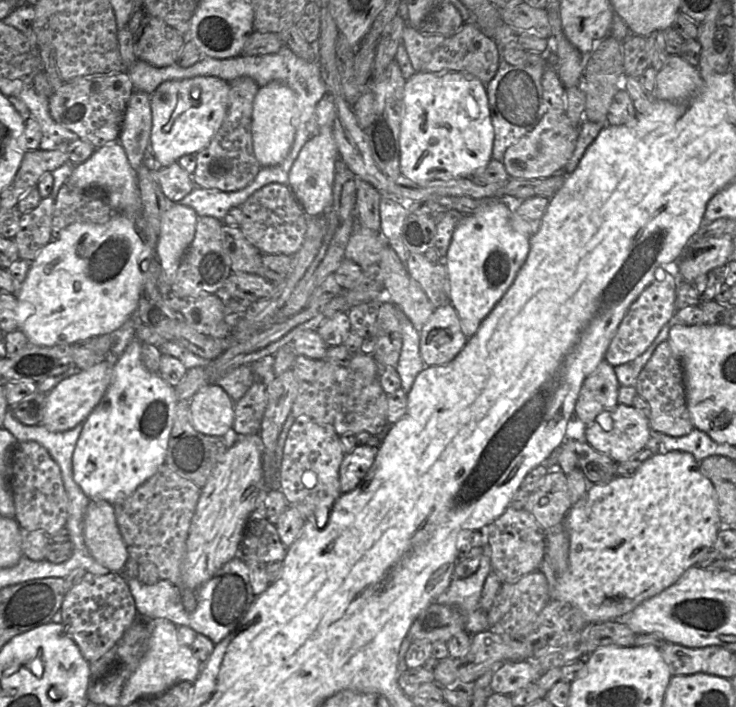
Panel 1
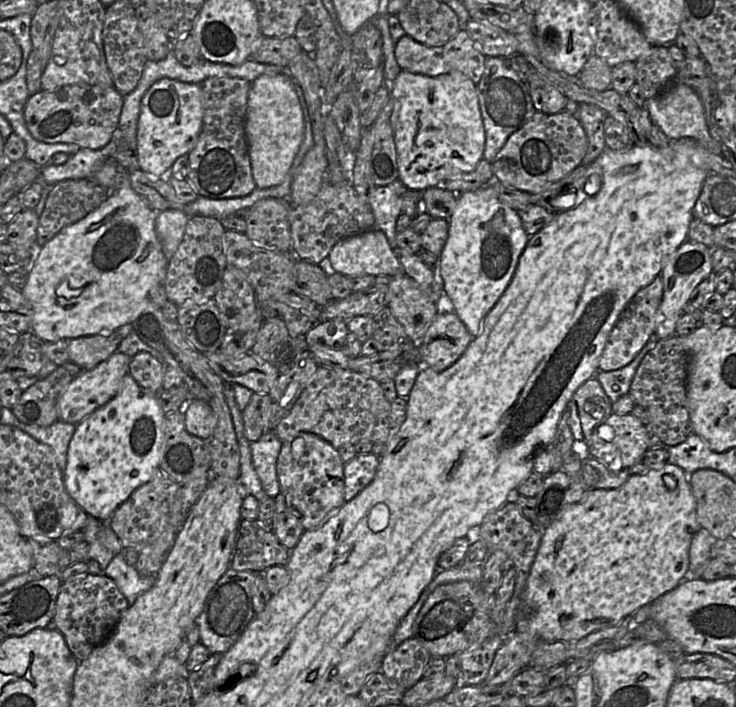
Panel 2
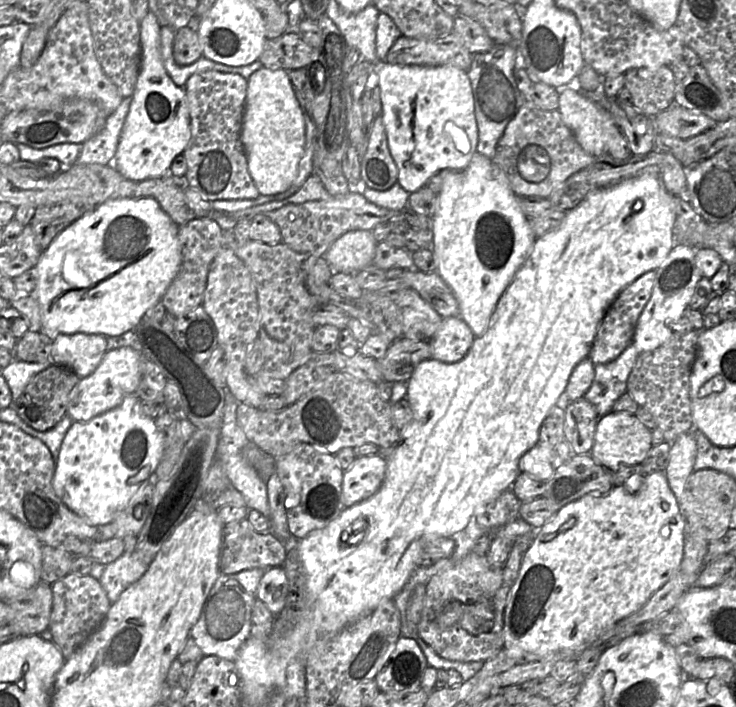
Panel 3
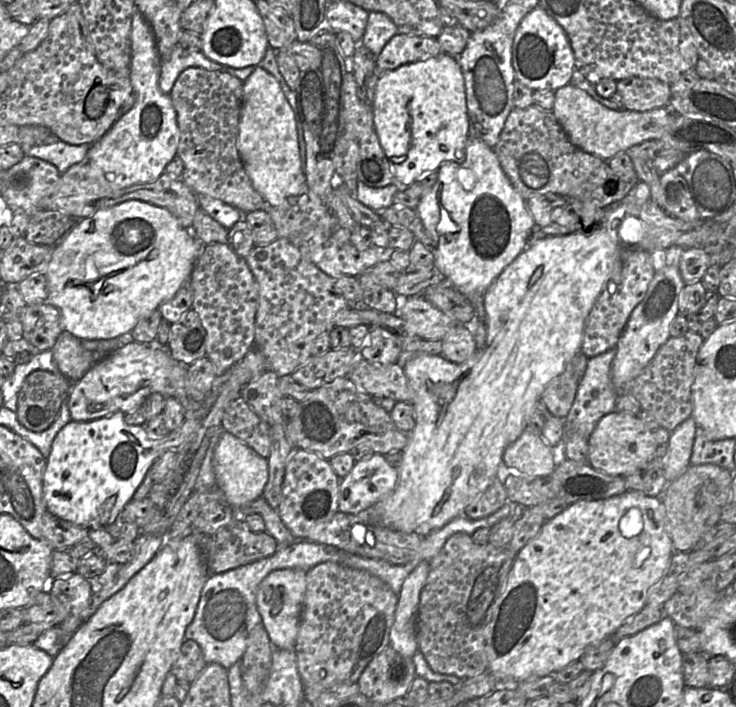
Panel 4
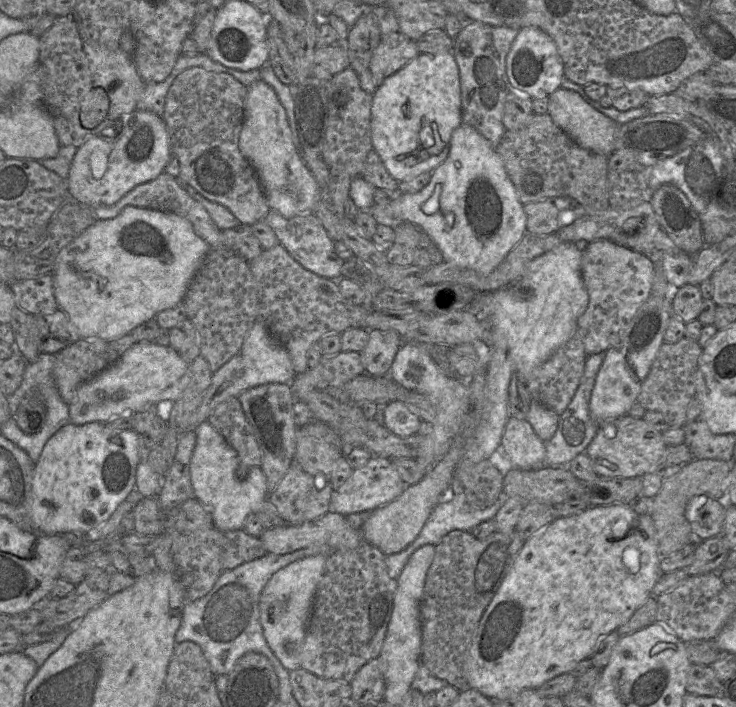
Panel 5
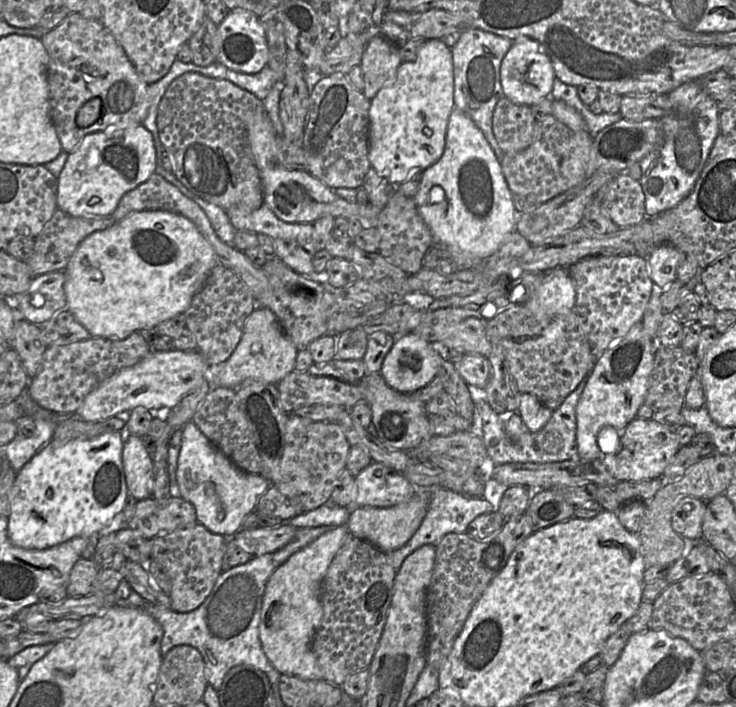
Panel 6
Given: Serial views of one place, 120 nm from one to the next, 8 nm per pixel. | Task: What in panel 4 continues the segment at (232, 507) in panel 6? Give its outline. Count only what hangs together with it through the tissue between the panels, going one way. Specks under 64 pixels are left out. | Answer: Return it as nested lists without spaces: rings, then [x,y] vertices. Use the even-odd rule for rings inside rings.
[[[223,431],[213,451],[216,485],[234,509],[240,509],[263,496],[269,477],[268,460],[233,434]]]

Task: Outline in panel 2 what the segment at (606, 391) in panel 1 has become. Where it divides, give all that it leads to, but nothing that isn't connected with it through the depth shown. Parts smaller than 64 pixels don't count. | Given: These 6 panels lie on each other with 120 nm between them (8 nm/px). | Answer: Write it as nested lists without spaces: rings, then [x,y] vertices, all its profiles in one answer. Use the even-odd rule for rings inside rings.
[[[596,375],[585,381],[568,404],[574,439],[589,443],[593,429],[613,413],[612,404]]]

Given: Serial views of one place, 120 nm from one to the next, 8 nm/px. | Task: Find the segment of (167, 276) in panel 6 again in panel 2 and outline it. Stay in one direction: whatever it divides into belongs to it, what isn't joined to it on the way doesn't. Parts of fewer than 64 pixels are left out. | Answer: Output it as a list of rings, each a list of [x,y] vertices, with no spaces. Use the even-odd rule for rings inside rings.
[[[131,186],[110,189],[110,191],[110,196],[97,209],[87,214],[78,222],[65,226],[44,246],[38,247],[36,260],[31,267],[26,284],[22,289],[22,294],[33,308],[30,331],[44,342],[67,341],[83,336],[102,335],[117,331],[120,327],[130,324],[136,319],[136,311],[145,303],[149,291],[154,286],[164,283],[169,261],[164,256],[156,233],[158,212],[149,205],[146,199],[138,195]]]

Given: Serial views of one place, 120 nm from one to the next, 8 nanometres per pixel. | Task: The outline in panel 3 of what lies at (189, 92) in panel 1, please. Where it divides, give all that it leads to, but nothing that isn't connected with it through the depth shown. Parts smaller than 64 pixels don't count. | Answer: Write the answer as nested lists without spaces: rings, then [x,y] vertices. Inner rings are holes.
[[[149,12],[139,23],[141,66],[112,167],[125,179],[143,181],[167,176],[174,158],[183,155],[190,138],[190,114],[184,88],[176,86],[161,58],[160,25]]]

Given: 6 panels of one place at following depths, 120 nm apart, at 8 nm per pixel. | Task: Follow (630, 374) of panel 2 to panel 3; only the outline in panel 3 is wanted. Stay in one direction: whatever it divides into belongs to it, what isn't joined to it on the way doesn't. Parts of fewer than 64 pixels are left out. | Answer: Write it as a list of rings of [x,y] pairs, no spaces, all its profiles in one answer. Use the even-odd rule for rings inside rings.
[[[630,345],[615,360],[606,364],[595,364],[593,382],[583,397],[595,407],[600,417],[613,411],[615,401],[627,391],[627,380],[639,355],[637,348]]]

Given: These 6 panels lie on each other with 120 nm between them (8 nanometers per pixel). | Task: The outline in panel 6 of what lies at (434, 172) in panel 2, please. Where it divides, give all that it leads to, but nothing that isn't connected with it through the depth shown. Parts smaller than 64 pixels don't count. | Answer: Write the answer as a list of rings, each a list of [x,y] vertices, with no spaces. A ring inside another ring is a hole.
[[[428,39],[414,61],[402,62],[390,85],[381,88],[369,107],[370,166],[394,185],[407,181],[413,172],[422,172],[443,155],[448,120],[454,104],[454,71],[451,49],[441,39]]]

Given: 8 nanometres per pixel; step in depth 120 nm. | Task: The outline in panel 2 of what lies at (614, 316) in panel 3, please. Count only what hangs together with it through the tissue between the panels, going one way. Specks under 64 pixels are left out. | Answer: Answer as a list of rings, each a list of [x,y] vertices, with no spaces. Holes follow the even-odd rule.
[[[658,274],[648,285],[635,294],[611,330],[599,360],[601,371],[616,370],[628,365],[649,340],[655,337],[657,311],[662,297],[663,280],[661,275]]]

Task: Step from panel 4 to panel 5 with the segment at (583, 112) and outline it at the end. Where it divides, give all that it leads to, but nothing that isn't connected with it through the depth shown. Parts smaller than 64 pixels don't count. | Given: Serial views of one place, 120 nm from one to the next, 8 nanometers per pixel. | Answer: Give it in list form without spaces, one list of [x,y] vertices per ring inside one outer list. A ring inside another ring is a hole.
[[[558,88],[549,96],[548,114],[582,148],[606,157],[614,152],[615,134],[621,125],[587,104],[577,92]]]

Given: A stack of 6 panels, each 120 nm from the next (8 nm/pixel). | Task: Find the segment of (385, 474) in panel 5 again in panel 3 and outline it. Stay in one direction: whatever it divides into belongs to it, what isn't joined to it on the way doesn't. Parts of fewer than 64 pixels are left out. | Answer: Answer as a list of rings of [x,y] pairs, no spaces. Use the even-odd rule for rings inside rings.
[[[378,453],[356,457],[343,474],[344,507],[350,507],[374,495],[384,481],[386,469],[387,459]]]

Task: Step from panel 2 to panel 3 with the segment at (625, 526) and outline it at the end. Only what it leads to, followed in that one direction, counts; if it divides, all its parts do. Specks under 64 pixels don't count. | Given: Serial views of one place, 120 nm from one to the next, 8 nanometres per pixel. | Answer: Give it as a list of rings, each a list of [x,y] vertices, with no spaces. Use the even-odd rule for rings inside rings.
[[[656,471],[649,473],[644,476],[644,483],[642,487],[639,489],[638,492],[634,493],[634,483],[633,480],[637,479],[637,477],[631,477],[628,482],[624,486],[613,486],[607,493],[591,493],[581,497],[580,499],[573,501],[566,506],[560,508],[552,517],[549,519],[539,530],[535,531],[535,538],[532,542],[530,548],[525,553],[518,576],[514,581],[513,585],[511,586],[504,610],[503,616],[503,649],[510,649],[510,648],[519,648],[525,652],[536,654],[536,655],[544,655],[548,652],[559,650],[559,649],[579,649],[584,650],[589,646],[596,643],[598,638],[619,621],[623,620],[627,616],[635,613],[638,611],[648,600],[649,598],[659,590],[680,568],[682,559],[683,559],[683,552],[684,552],[684,538],[685,538],[685,519],[682,516],[678,501],[673,494],[672,490],[669,487],[665,471]]]

